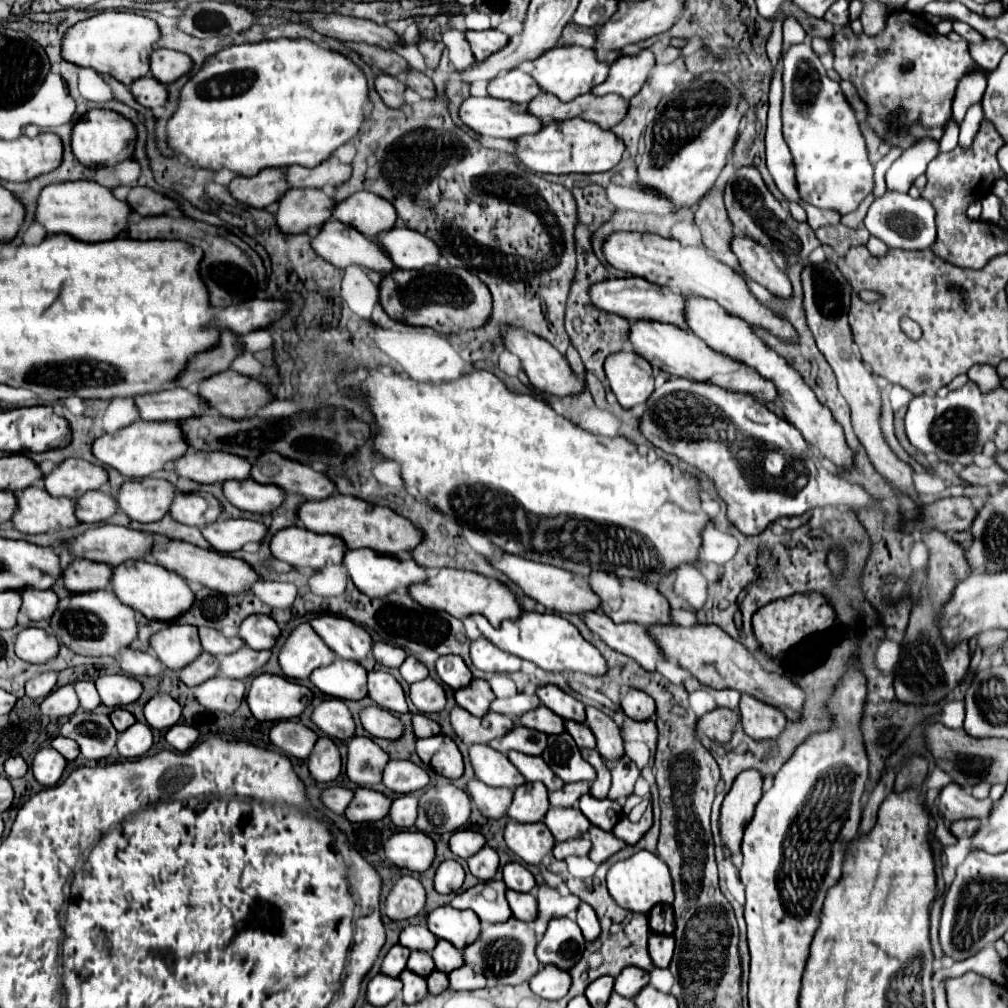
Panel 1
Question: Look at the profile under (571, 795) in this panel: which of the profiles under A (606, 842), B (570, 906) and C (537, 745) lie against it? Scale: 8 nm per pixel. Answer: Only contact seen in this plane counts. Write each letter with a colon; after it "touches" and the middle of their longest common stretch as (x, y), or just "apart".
A: apart
B: apart
C: apart

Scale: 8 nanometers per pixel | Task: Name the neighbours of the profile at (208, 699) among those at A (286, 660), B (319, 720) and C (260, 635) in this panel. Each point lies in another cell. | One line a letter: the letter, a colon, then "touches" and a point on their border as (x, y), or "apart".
A: apart
B: apart
C: apart

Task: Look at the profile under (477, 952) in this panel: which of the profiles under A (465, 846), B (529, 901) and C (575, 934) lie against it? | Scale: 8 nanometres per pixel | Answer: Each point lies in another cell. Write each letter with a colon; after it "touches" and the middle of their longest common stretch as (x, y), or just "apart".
A: apart
B: touches (521, 919)
C: touches (536, 954)

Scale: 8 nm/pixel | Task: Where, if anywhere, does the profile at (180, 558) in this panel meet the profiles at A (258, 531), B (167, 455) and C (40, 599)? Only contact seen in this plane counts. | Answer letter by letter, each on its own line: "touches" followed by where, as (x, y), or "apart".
A: touches (220, 552)
B: apart
C: apart

